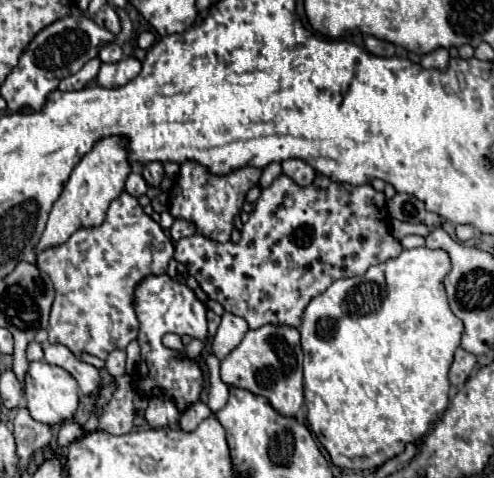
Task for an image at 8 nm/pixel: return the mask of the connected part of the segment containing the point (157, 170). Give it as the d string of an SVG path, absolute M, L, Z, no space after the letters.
M151 162L151 164L143 166L141 176L145 178L145 182L149 182L149 186L159 188L159 184L163 180L163 164L161 162Z

